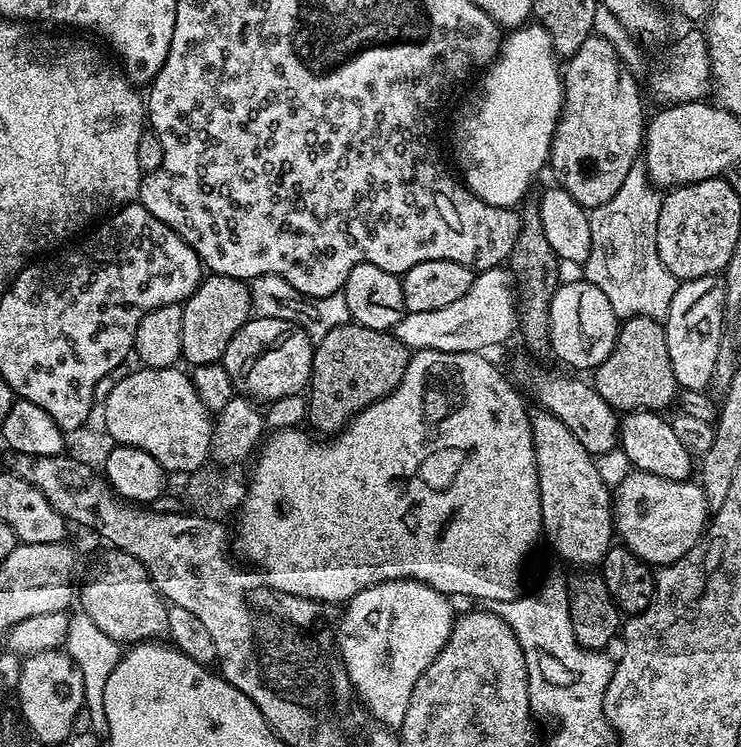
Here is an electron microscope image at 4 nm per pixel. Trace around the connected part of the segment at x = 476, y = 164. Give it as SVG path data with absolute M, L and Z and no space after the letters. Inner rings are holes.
M529 22L525 28L520 28L509 36L507 33L506 39L501 43L499 56L483 73L484 81L480 84L480 97L477 98L476 105L472 112L466 113L456 124L452 148L456 151L456 164L461 172L459 175L465 186L490 206L515 209L525 199L523 196L535 182L536 175L543 168L545 171L549 163L556 123L560 121L560 114L564 111L562 68L556 63L558 57L552 49L550 34L540 24Z

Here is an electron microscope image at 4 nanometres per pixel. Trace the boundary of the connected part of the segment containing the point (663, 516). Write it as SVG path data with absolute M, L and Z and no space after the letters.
M629 471L629 476L620 480L612 492L612 519L614 532L622 539L623 547L631 550L635 556L642 558L649 566L663 566L682 558L704 535L705 527L710 519L708 499L699 483L687 480L671 480L658 478L658 474Z

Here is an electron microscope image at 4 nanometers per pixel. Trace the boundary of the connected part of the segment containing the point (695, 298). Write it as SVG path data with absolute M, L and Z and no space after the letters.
M719 275L679 281L669 314L662 323L666 346L670 350L670 366L674 366L674 378L681 389L702 392L713 383L719 348L725 339L724 312L725 287Z

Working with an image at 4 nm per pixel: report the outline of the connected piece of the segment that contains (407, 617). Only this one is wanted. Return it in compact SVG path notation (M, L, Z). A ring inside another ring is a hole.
M383 580L354 594L343 605L334 632L340 660L359 703L368 709L375 720L380 720L388 728L399 729L400 723L406 718L406 706L410 706L410 694L414 694L414 686L424 679L430 662L450 638L454 619L452 604L449 597L417 580Z

